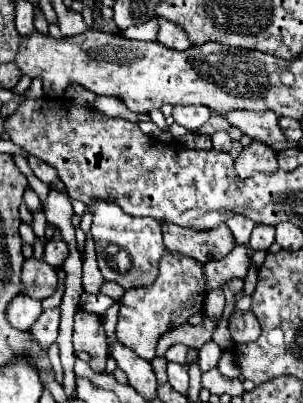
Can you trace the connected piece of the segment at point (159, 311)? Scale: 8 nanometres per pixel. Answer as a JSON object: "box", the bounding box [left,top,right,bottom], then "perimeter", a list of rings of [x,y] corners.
{"box":[116,250,208,360],"perimeter":[[[164,250],[160,258],[160,272],[154,284],[130,288],[120,298],[116,338],[120,340],[120,344],[132,348],[140,358],[152,360],[158,338],[170,328],[184,324],[190,316],[202,312],[206,294],[208,294],[208,288],[204,280],[202,262]]]}

